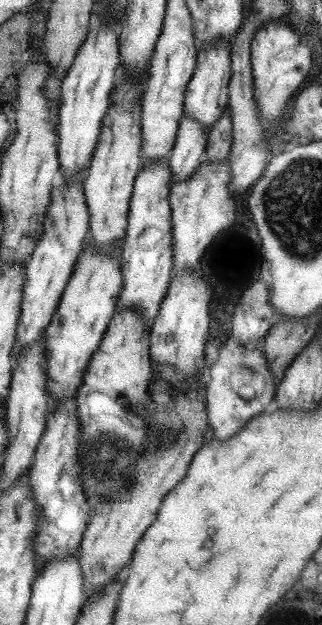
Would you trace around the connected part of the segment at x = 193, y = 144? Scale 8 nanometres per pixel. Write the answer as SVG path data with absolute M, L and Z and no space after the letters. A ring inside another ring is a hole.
M189 117L179 119L173 148L167 154L171 184L189 179L203 163L205 140L206 132L199 127L199 121Z

